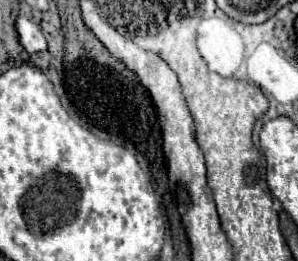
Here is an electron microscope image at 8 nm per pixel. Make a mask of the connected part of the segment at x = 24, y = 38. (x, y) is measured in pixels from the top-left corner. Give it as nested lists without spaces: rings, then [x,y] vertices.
[[[18,18],[16,20],[16,30],[18,30],[18,38],[20,38],[20,44],[26,48],[28,54],[34,54],[34,52],[44,52],[46,50],[46,38],[40,30],[38,24],[26,20],[26,18]]]

